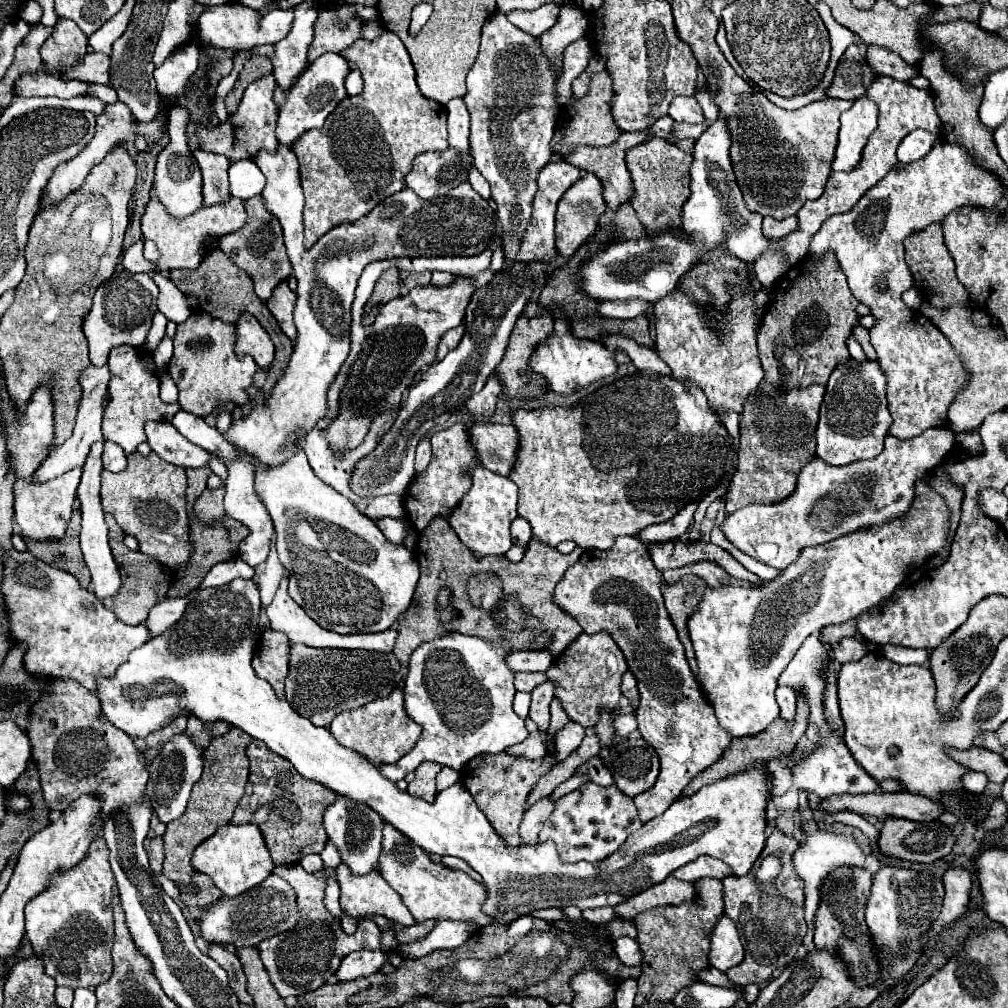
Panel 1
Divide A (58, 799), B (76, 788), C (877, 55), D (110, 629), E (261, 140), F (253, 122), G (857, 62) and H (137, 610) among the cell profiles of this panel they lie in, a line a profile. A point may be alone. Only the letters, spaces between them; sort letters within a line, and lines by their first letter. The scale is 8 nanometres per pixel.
A B
C
D
E F
G
H

